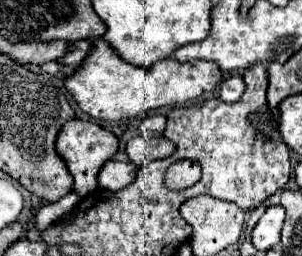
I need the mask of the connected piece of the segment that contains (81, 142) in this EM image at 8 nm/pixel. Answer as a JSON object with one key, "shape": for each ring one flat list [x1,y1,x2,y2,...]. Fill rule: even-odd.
{"shape":[[71,119,61,127,57,141,55,141,55,149,57,149,57,155,67,163,67,169,75,179,75,193,77,195,86,197,97,189,97,173,103,167,103,163,109,161,117,153,117,145,119,143,113,133,105,131,103,127,99,127,91,121]]}

